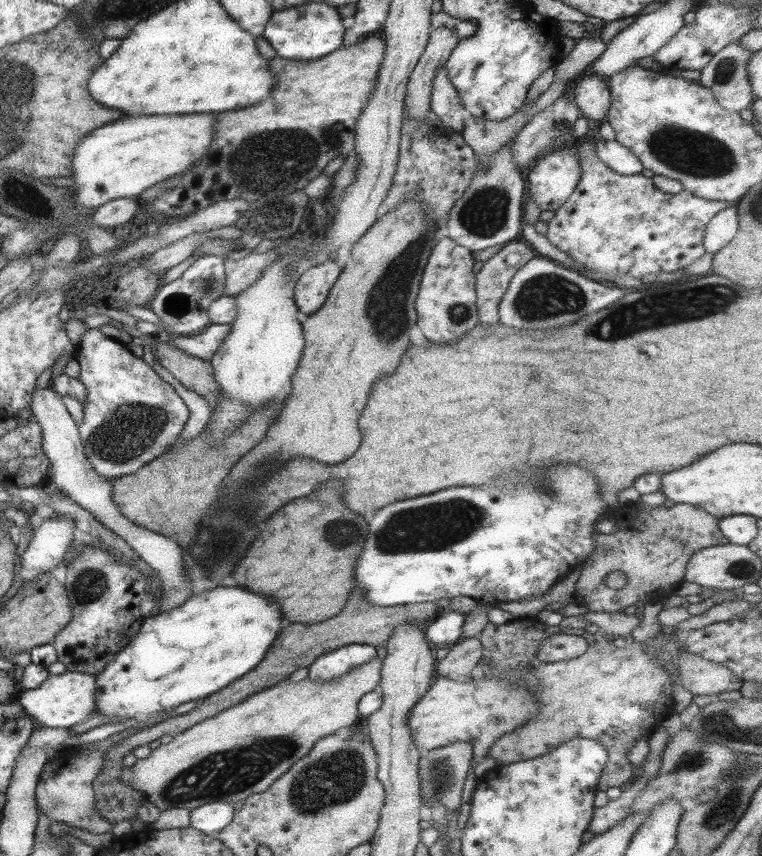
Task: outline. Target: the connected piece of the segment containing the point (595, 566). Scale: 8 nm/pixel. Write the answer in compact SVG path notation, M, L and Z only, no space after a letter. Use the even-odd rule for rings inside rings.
M638 503L626 506L619 505L608 514L615 521L613 534L596 534L595 552L587 556L583 561L583 568L579 572L579 578L575 582L574 602L577 605L585 605L591 612L621 612L626 606L636 605L645 600L663 601L676 590L685 574L685 564L695 552L728 543L718 527L718 519L707 514L701 507L683 503L670 503L649 510L641 510ZM617 570L624 574L627 583L620 589L612 589L603 583L603 576Z

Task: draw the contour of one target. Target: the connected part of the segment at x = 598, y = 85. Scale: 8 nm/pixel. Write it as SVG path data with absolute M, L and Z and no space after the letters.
M588 71L582 73L573 90L573 101L581 117L603 122L610 105L610 90L606 79Z

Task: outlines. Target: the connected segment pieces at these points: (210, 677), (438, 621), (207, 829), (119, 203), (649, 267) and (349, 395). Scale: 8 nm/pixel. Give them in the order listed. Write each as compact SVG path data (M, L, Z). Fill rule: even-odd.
M213 588L209 592L191 595L179 607L150 614L142 619L135 637L115 653L111 662L96 675L93 689L94 713L105 714L107 718L142 718L159 710L179 706L183 702L205 698L253 670L284 624L275 602L267 602L267 598L241 588Z
M441 611L425 629L425 636L432 644L450 647L460 640L463 620L464 615L461 613Z
M224 803L203 804L190 812L190 826L205 835L216 836L225 825L229 825L237 805Z
M129 196L129 198L115 198L105 204L101 204L91 213L91 226L119 226L130 221L138 214L137 198Z
M581 142L575 146L581 178L569 198L555 211L548 230L542 240L551 243L557 250L567 254L576 264L590 272L607 274L607 278L616 278L627 274L639 280L643 274L657 272L675 272L687 267L704 253L702 243L707 222L729 203L717 200L705 200L683 190L677 194L660 191L649 177L641 173L623 176L609 170L597 156L593 143Z
M403 199L389 213L379 214L359 238L352 243L351 259L341 270L337 281L329 290L325 303L307 316L301 323L303 332L303 350L295 374L291 377L289 398L279 410L279 416L267 430L265 438L247 452L227 474L225 484L253 478L255 474L263 474L263 470L271 470L269 462L285 462L291 456L309 456L325 464L339 464L349 458L359 446L359 430L357 418L365 406L371 384L383 374L391 374L399 364L399 358L410 345L408 332L416 325L416 300L420 281L431 248L435 246L439 235L443 234L442 225L423 221L423 203L415 199Z

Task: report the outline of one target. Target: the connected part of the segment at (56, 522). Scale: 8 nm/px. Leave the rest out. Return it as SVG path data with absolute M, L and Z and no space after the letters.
M53 513L34 526L31 540L23 551L21 570L35 571L36 575L48 574L65 560L65 556L73 546L73 530L75 524L71 520L61 518Z

